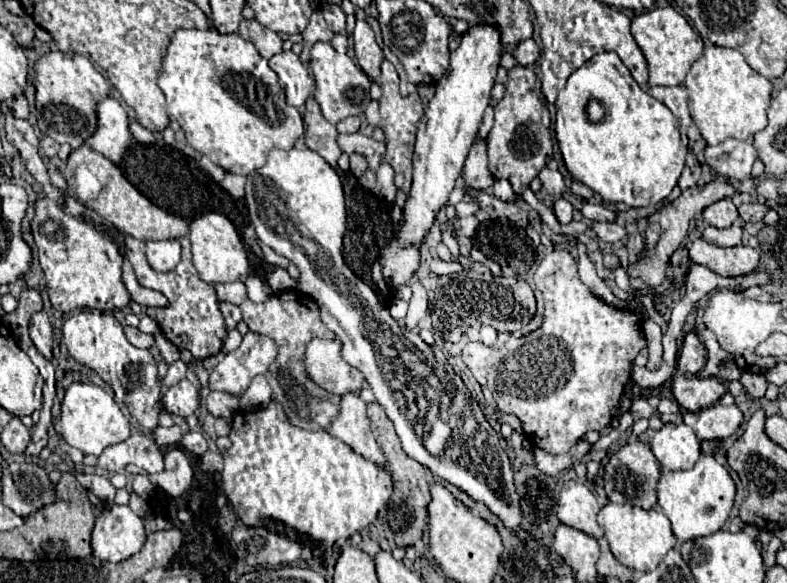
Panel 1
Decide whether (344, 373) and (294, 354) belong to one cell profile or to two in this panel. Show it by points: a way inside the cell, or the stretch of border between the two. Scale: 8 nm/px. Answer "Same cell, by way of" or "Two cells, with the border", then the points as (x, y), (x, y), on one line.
Two cells, with the border (335, 339), (314, 338), (306, 348), (304, 362), (310, 378), (316, 384), (319, 384), (326, 392), (340, 395), (341, 397)

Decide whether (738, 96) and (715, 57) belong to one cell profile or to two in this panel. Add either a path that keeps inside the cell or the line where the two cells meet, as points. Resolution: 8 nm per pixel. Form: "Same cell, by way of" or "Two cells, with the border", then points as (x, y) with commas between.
Same cell, by way of (727, 75)

